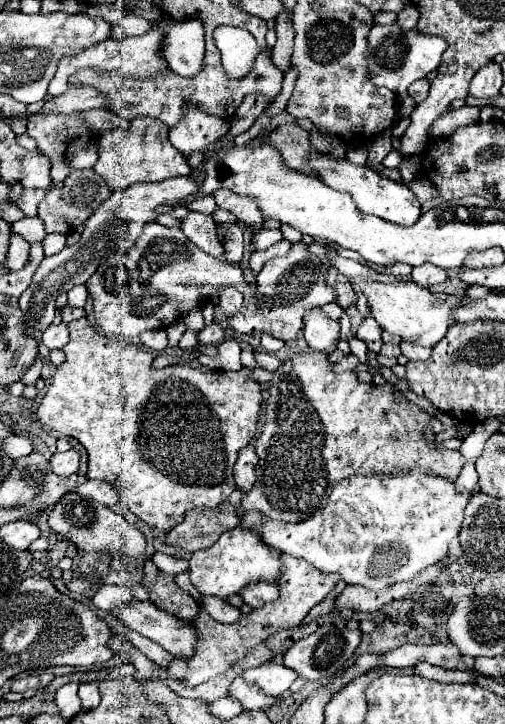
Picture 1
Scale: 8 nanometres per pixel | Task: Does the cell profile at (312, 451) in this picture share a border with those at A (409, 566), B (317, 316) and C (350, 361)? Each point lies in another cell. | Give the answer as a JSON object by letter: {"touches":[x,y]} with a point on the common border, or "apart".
{"A":{"touches":[362,474]},"B":{"touches":[318,351]},"C":{"touches":[339,373]}}

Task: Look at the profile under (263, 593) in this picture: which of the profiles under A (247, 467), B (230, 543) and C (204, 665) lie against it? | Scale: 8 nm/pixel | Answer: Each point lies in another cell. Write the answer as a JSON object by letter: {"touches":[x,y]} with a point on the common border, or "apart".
{"A":"apart","B":{"touches":[258,582]},"C":{"touches":[270,602]}}

